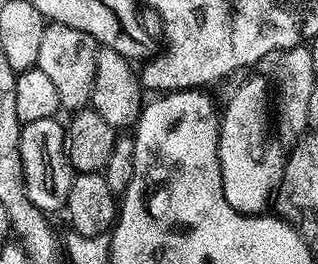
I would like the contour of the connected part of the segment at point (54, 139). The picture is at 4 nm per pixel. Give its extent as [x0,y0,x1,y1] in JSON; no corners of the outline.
[20,118,74,211]

